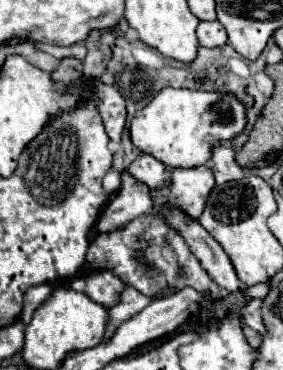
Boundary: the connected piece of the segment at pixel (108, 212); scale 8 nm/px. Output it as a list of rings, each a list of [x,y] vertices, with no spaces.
[[[122,172],[122,188],[104,208],[96,224],[96,232],[110,232],[140,214],[152,212],[152,200],[148,192],[150,188],[146,184],[140,184],[128,172]]]

